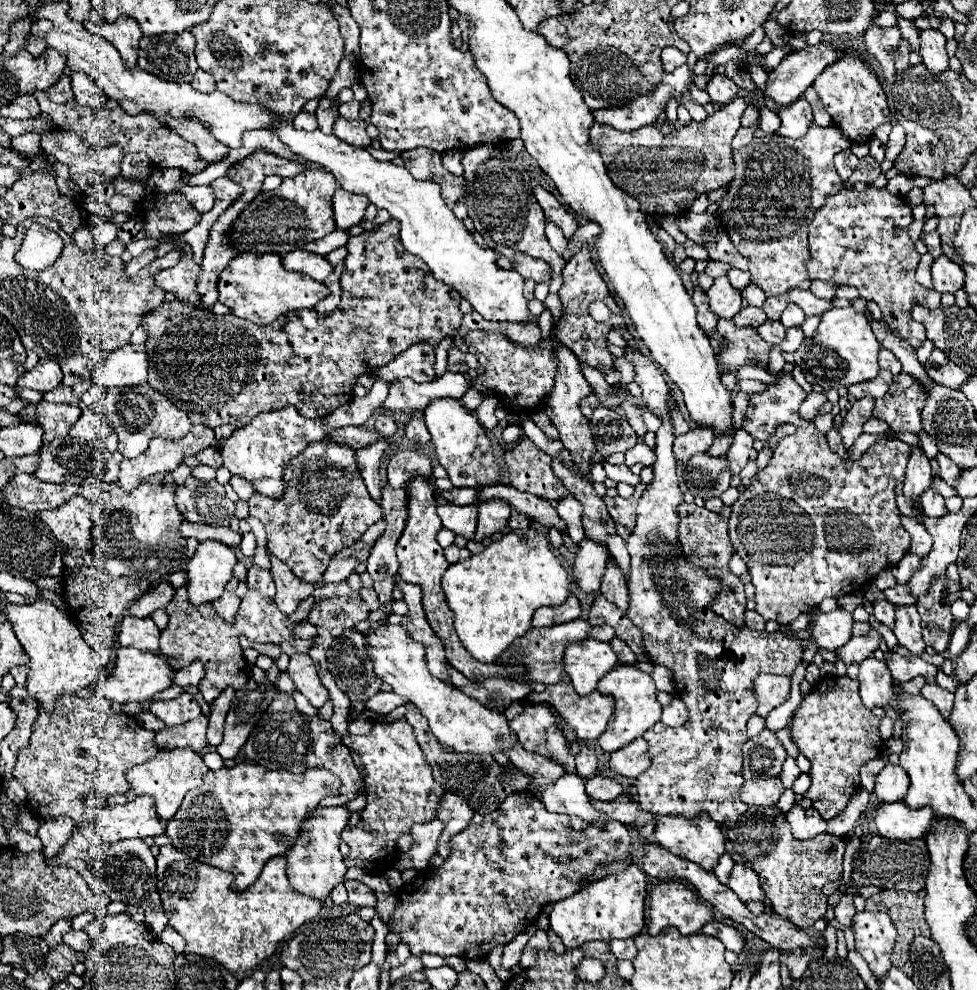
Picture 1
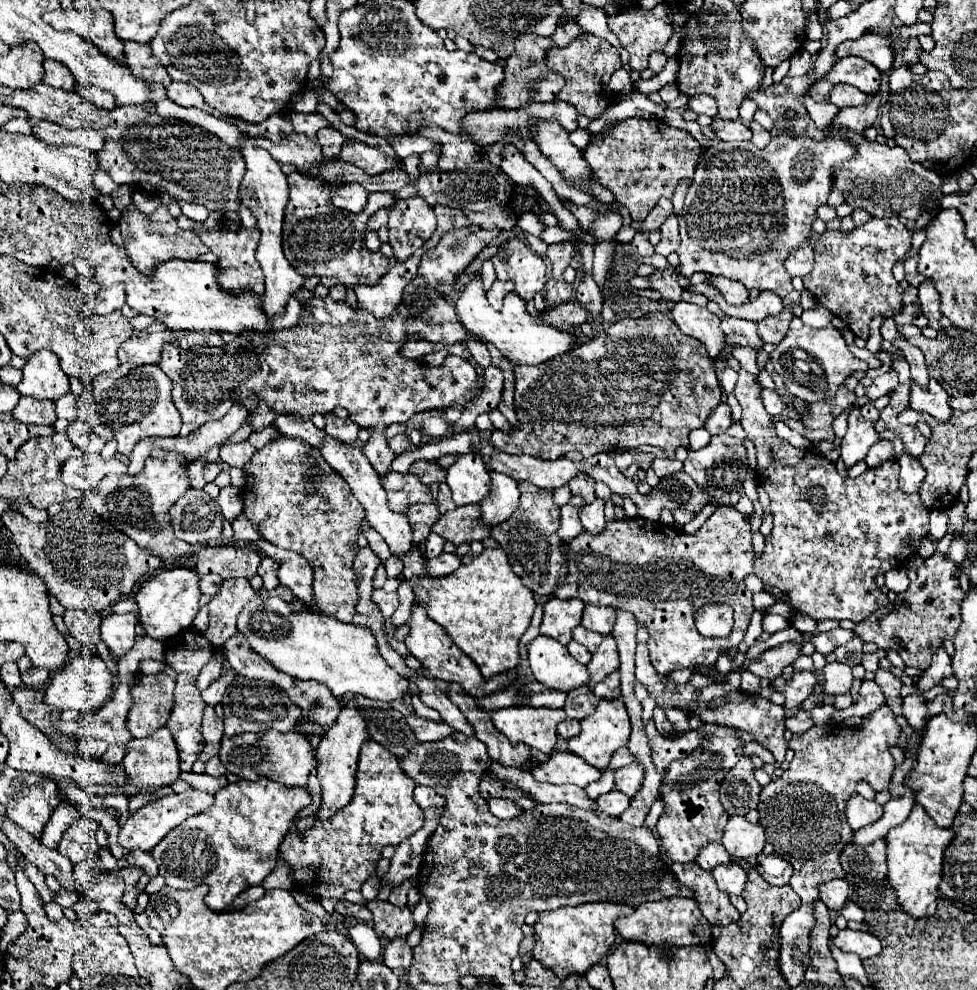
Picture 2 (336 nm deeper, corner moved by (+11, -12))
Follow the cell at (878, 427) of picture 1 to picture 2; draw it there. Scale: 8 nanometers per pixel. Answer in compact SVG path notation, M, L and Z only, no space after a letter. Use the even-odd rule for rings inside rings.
M881 440L879 444L875 444L865 458L869 468L877 468L887 460L895 460L895 450L893 450L893 444L889 440Z

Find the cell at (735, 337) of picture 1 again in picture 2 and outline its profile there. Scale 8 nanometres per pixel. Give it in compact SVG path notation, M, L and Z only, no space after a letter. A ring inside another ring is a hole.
M739 370L735 396L743 406L741 426L756 449L757 478L771 498L771 510L775 516L773 538L767 538L763 556L755 560L753 574L761 578L765 592L773 594L777 600L789 602L795 612L809 614L815 620L849 618L853 622L863 622L869 614L887 604L887 596L875 584L875 576L905 566L917 554L921 538L929 532L927 508L921 504L917 492L907 494L899 488L899 464L895 460L889 460L879 468L869 468L851 480L843 478L835 464L825 456L813 456L811 452L797 450L781 440L773 430L771 416L763 408L761 384L745 370Z

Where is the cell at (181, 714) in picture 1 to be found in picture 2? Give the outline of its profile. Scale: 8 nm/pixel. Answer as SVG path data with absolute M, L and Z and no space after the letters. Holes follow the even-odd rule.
M165 672L151 674L151 676L141 674L137 678L137 684L131 688L133 704L127 714L127 728L133 738L145 738L151 732L159 730L161 726L165 726L167 716L171 714L171 708L173 708L173 690L175 690L175 680L169 678Z

